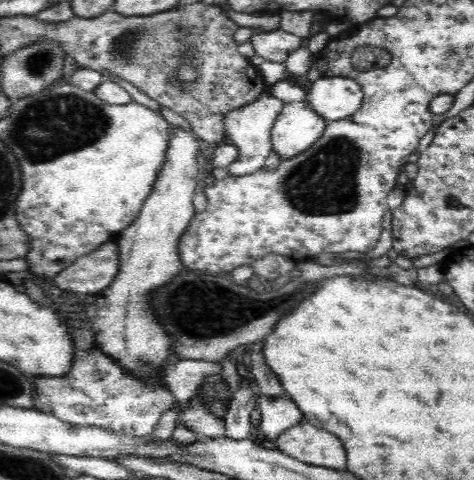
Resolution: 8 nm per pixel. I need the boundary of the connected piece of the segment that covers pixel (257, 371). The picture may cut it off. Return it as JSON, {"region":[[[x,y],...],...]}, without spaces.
{"region":[[[257,341],[251,345],[251,376],[258,385],[261,394],[271,397],[285,397],[287,393],[278,380],[277,374],[273,373],[273,370],[266,364],[265,358],[262,356],[263,348],[264,343],[262,341]]]}

